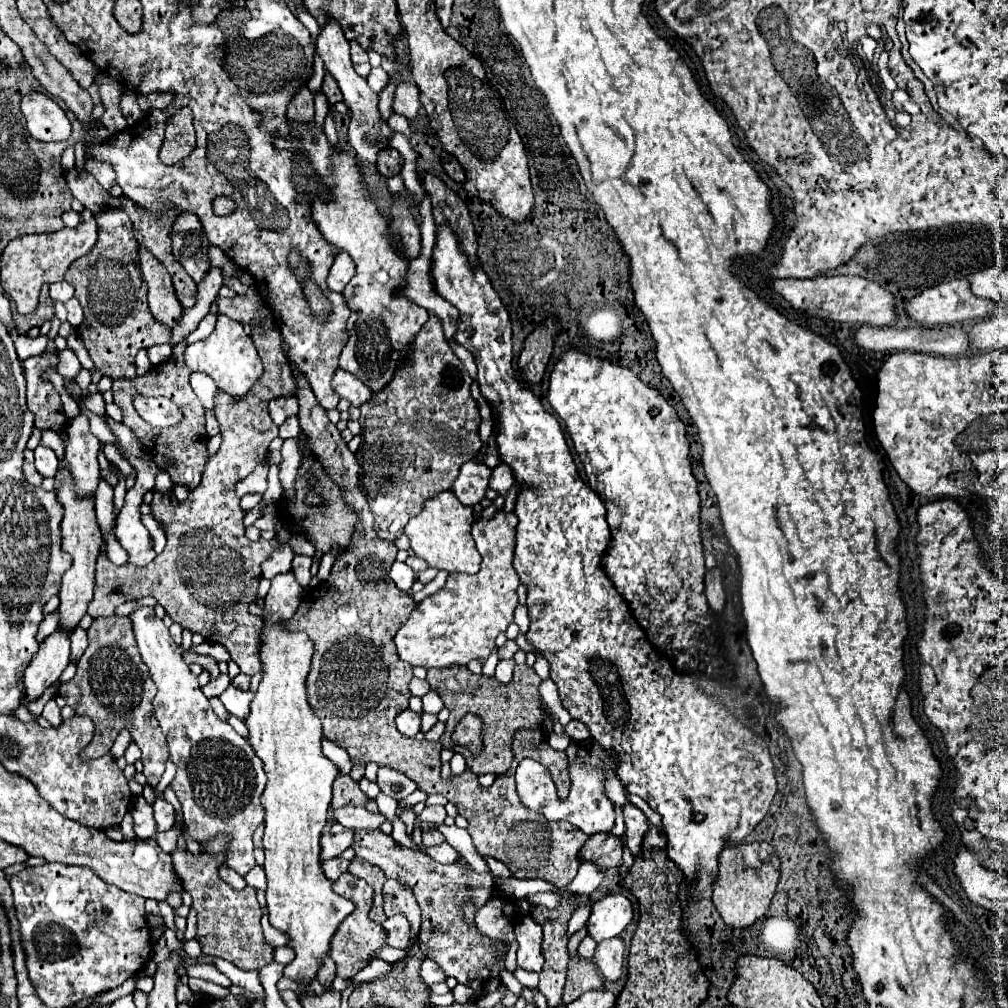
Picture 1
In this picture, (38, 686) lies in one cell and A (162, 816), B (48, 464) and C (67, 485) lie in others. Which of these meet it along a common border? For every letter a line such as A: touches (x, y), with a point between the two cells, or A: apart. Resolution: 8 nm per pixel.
A: apart
B: apart
C: touches (65, 629)

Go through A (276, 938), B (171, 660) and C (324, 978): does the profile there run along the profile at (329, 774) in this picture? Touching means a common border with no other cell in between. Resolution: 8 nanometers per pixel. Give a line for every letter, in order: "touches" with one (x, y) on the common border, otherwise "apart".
A: touches (278, 929)
B: touches (265, 777)
C: touches (321, 965)

